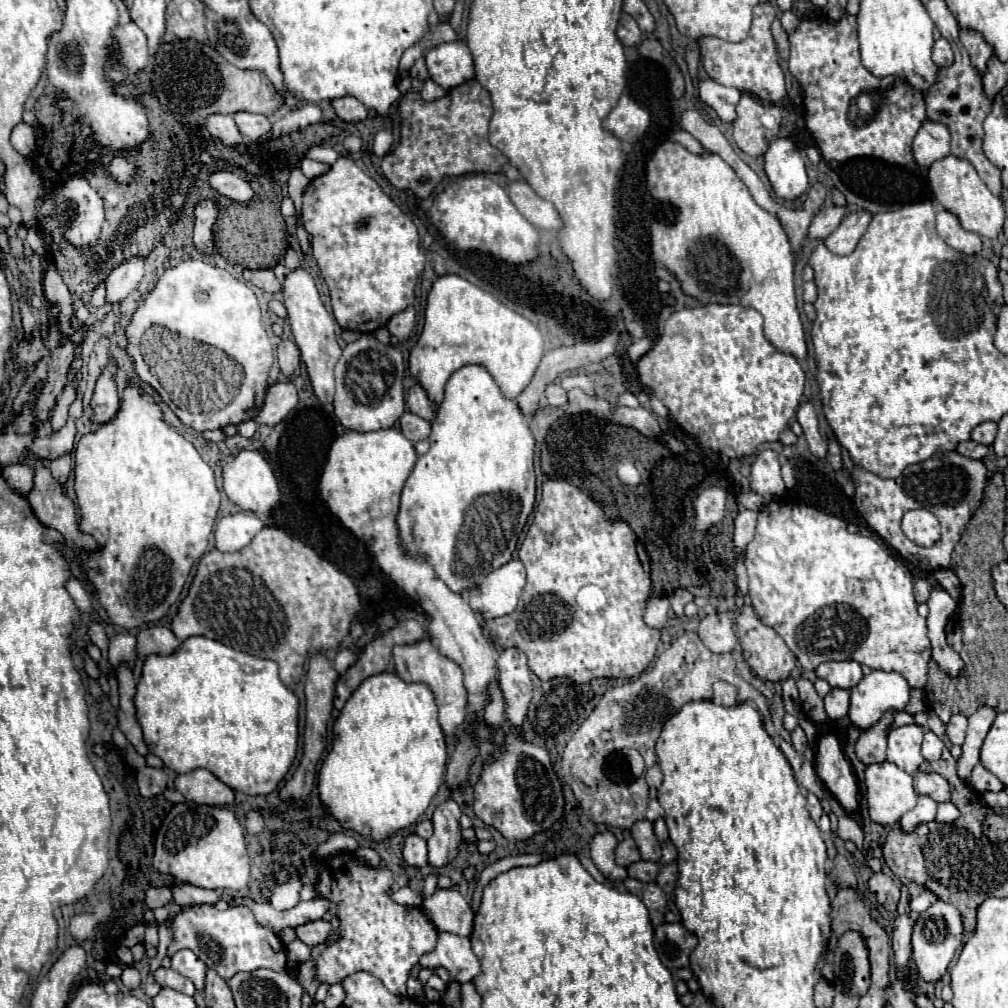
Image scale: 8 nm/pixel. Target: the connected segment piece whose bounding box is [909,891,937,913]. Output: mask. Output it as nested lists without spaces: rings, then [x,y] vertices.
[[[925,891],[923,895],[911,899],[911,905],[909,905],[909,907],[911,907],[911,913],[923,913],[935,899],[937,899],[937,897],[935,897],[931,891]]]

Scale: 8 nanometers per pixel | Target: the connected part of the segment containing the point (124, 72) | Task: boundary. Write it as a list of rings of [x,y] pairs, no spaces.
[[[131,21],[127,25],[119,25],[115,29],[115,37],[119,41],[119,49],[115,55],[115,69],[109,71],[109,77],[117,83],[123,83],[127,77],[145,69],[149,63],[147,39],[143,31]]]

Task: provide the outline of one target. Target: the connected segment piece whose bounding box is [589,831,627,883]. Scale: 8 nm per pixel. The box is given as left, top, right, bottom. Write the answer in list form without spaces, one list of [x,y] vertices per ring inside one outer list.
[[[611,831],[597,833],[591,839],[591,859],[597,865],[597,869],[613,883],[621,883],[627,879],[627,869],[619,867],[615,863],[615,847],[617,847],[617,837]]]

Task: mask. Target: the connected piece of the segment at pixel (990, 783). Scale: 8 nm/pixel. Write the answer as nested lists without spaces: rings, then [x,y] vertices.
[[[977,763],[973,767],[973,771],[971,771],[971,783],[981,793],[985,793],[985,791],[1001,791],[1003,789],[1003,783],[991,771],[987,771],[981,763]]]

